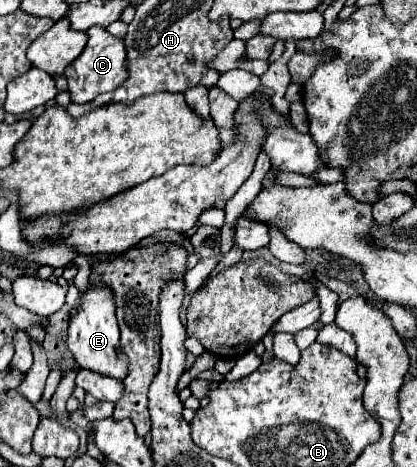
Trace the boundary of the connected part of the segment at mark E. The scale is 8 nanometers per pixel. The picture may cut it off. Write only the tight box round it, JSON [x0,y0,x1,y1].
[68,288,128,380]

